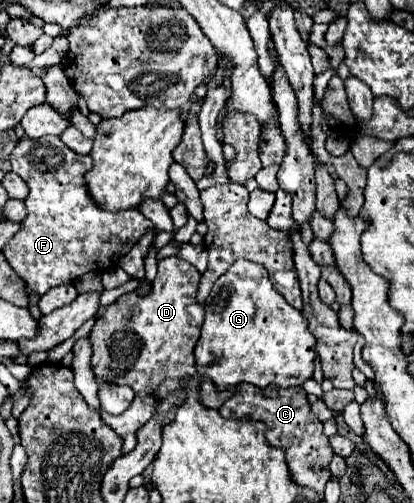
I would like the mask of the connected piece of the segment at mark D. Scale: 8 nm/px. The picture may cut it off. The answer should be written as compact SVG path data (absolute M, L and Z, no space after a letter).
M167 257L159 261L159 271L153 281L153 291L149 297L141 297L135 291L121 295L115 303L111 303L103 315L95 319L95 325L91 329L89 341L91 341L91 369L97 379L97 383L111 383L111 385L129 385L135 393L153 393L159 383L167 377L187 377L197 375L195 371L195 357L193 347L199 339L201 325L203 325L203 307L197 305L197 285L201 275L197 269L179 259L179 257Z

